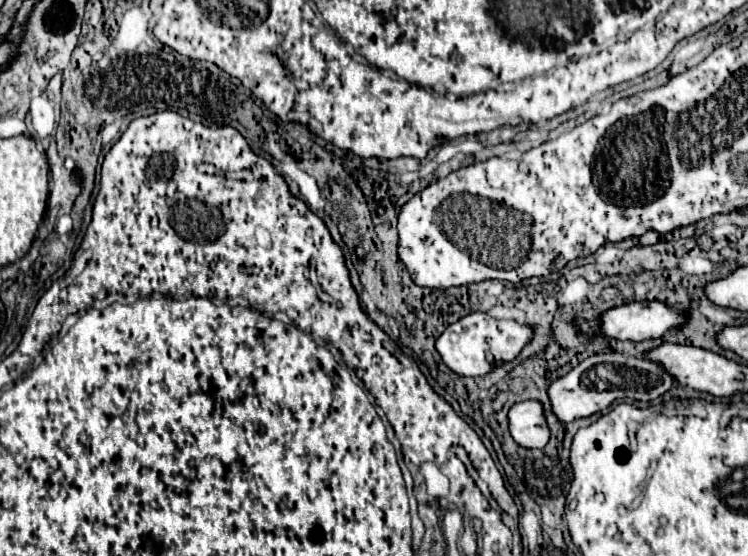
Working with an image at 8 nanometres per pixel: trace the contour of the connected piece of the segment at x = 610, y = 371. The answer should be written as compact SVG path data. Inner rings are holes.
M607 352L583 360L567 376L555 380L549 386L549 396L551 396L553 412L559 416L559 420L571 422L575 418L597 414L609 408L615 400L631 398L639 402L651 402L677 386L679 382L675 380L675 376L671 376L659 362L639 356L619 354L619 352Z

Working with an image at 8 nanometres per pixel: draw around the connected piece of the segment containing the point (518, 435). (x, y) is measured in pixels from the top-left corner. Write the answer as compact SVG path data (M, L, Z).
M525 400L509 410L509 430L517 444L525 448L545 448L551 430L539 400Z

